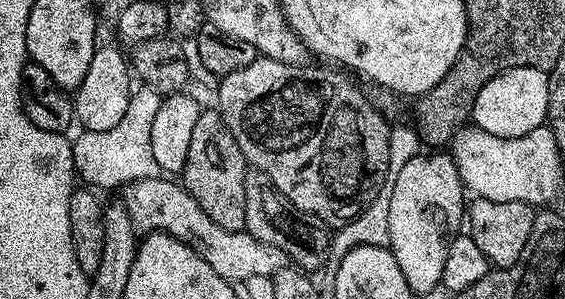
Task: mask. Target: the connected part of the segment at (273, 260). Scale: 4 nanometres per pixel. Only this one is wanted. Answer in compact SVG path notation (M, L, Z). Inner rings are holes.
M161 174L134 180L126 184L120 193L120 202L128 210L128 218L132 218L135 233L166 232L196 250L196 254L200 254L200 258L204 258L204 262L208 262L208 266L212 266L220 278L231 282L245 282L256 275L272 278L280 269L287 267L286 256L276 250L276 246L260 242L251 232L233 232L224 230L224 226L216 226L200 202L196 202L196 198L192 198L192 194L188 194L188 190L177 179Z

